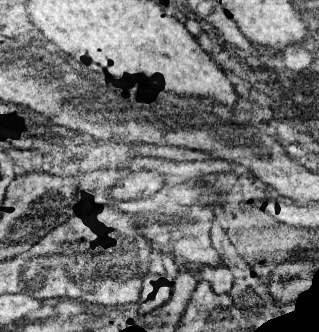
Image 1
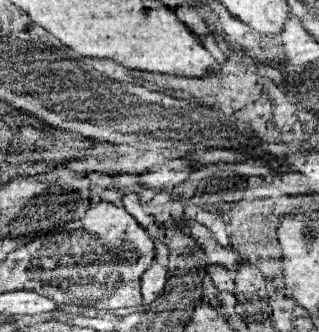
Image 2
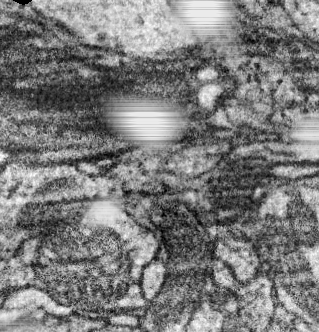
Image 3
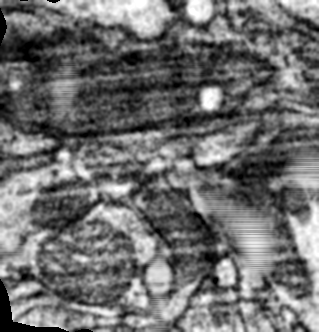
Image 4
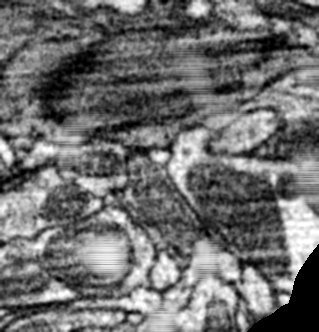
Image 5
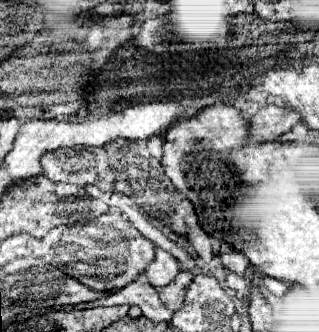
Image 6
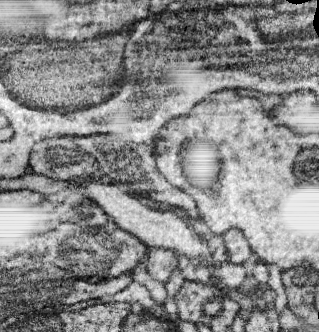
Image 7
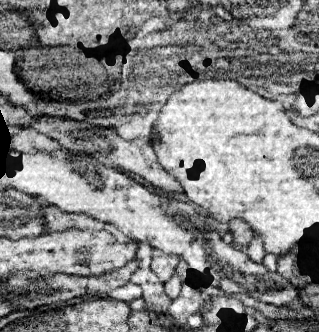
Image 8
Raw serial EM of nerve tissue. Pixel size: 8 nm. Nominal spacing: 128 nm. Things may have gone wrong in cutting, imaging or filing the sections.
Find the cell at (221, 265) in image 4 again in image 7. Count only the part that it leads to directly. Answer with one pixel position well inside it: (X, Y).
(238, 252)

